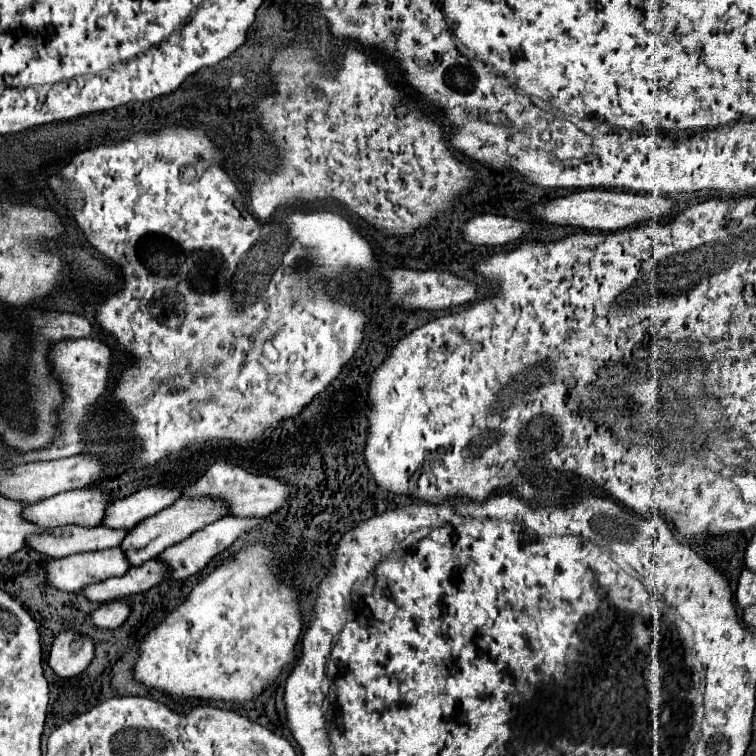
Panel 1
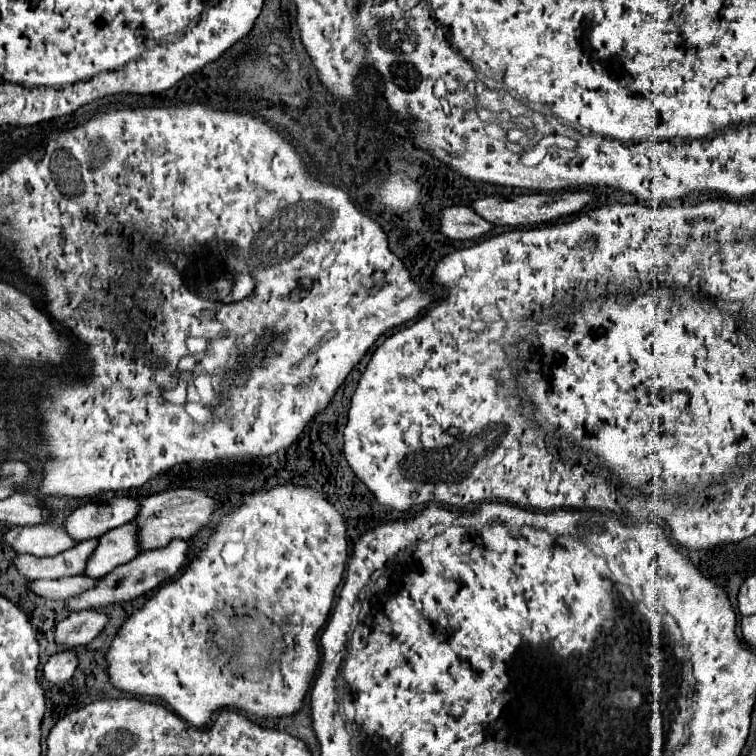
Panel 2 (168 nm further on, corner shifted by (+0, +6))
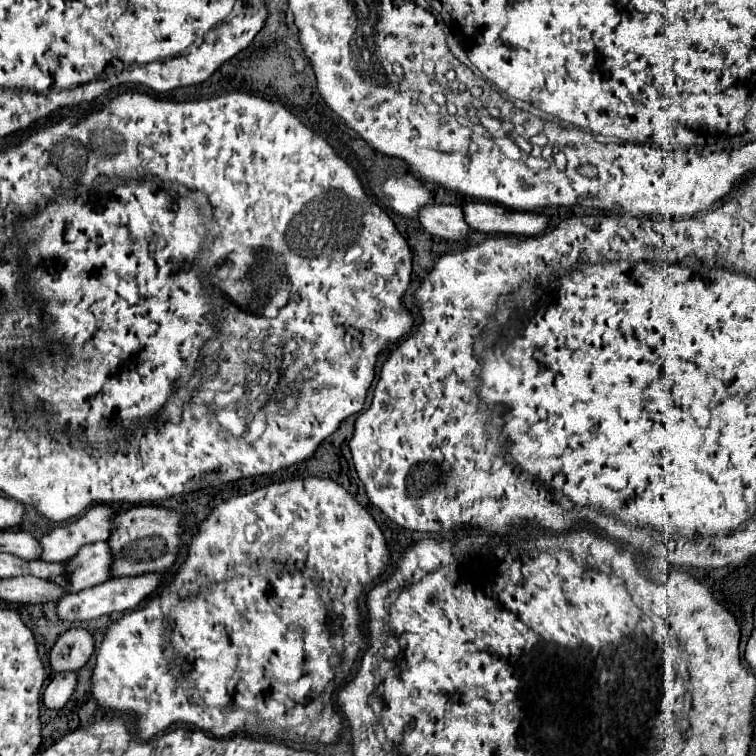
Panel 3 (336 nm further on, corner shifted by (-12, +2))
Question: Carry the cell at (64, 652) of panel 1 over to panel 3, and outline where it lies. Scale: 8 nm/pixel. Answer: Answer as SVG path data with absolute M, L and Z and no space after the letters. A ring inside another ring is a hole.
M76 672L56 674L50 680L48 688L44 690L44 696L42 696L44 706L48 710L62 710L74 692L74 686L76 686Z

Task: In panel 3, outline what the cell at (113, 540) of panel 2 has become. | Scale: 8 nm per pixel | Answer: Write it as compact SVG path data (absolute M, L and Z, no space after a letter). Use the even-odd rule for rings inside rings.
M94 542L88 546L82 546L78 554L68 558L64 564L64 574L48 578L56 586L64 588L66 592L80 592L84 588L102 584L110 580L110 566L112 558L108 554L106 542Z

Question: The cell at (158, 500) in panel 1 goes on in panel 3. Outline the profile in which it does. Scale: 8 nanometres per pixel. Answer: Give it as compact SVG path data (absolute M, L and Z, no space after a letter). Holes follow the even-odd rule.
M94 506L82 518L66 526L54 528L52 532L40 538L40 548L42 548L40 560L64 562L72 554L76 554L80 546L106 540L112 530L112 518L114 518L112 508Z

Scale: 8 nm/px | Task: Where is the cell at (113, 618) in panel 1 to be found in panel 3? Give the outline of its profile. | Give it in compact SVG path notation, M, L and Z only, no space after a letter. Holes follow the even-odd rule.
M84 628L66 630L50 650L50 668L54 674L80 670L94 652L94 638Z

